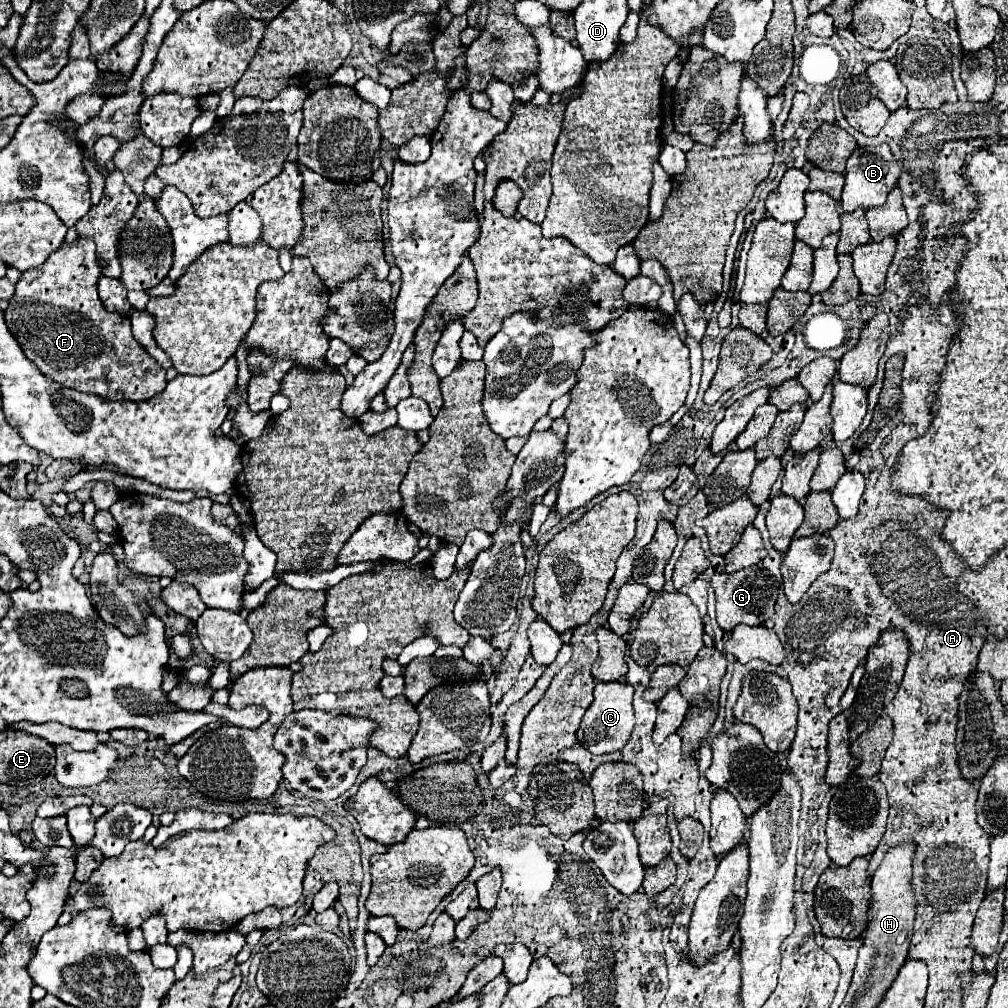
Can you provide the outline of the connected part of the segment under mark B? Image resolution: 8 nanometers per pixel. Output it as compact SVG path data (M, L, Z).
M880 144L880 146L866 146L866 148L858 148L852 152L852 156L846 162L846 184L842 190L842 208L846 212L852 212L856 208L872 208L872 206L880 206L884 204L890 188L894 188L894 184L900 178L900 166L894 160L894 156L890 154L888 144Z

